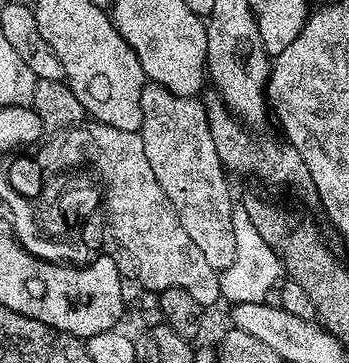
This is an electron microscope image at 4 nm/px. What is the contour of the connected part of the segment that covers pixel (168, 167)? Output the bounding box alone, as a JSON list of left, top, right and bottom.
[140,84,236,270]

